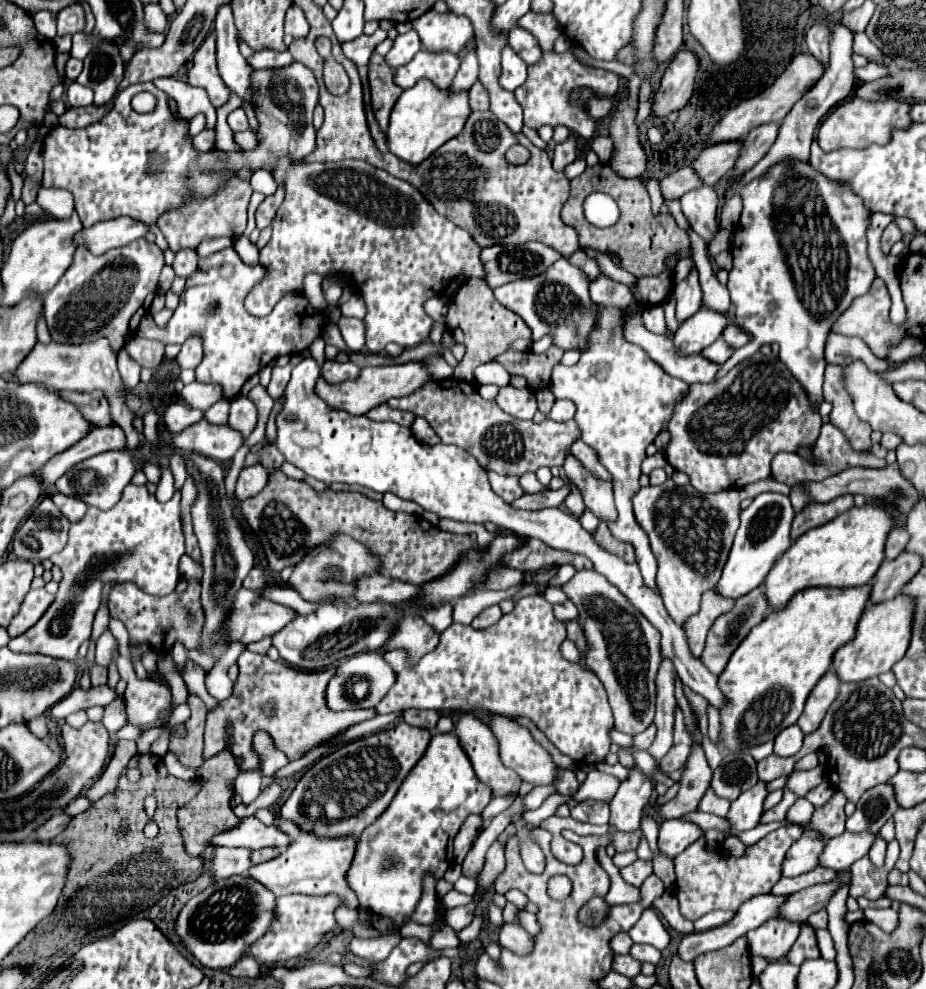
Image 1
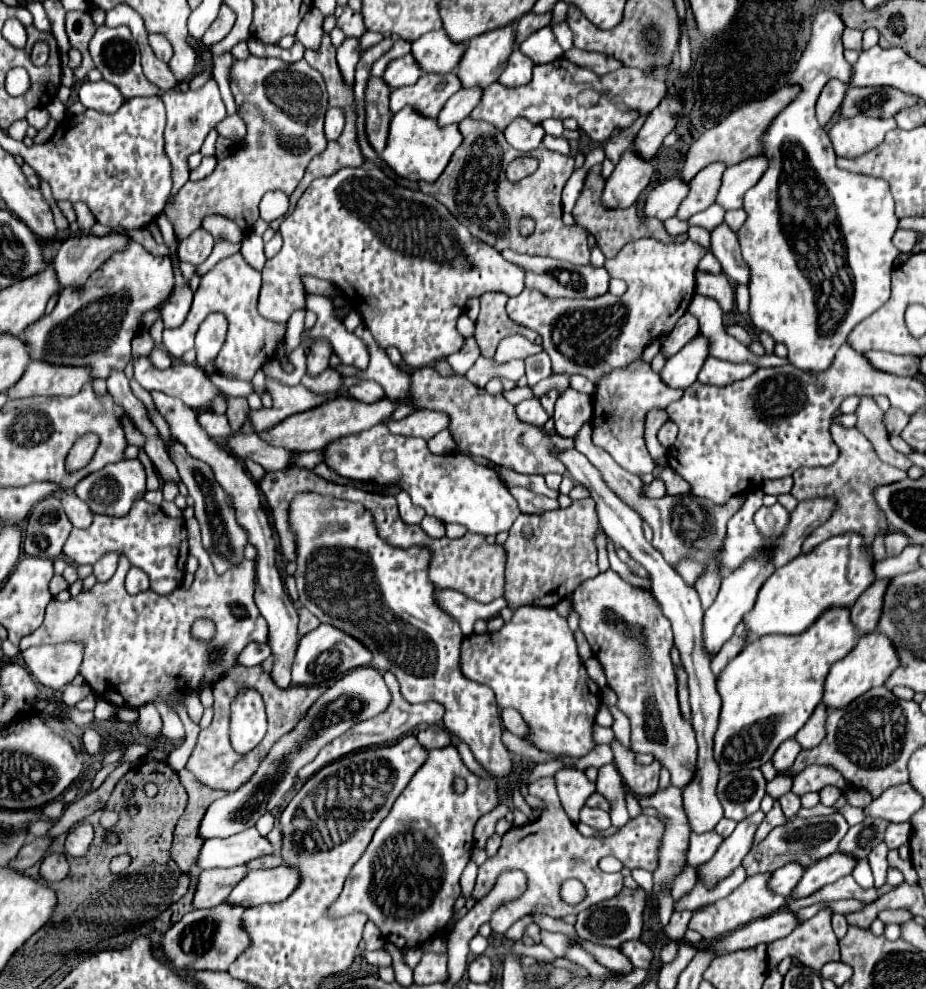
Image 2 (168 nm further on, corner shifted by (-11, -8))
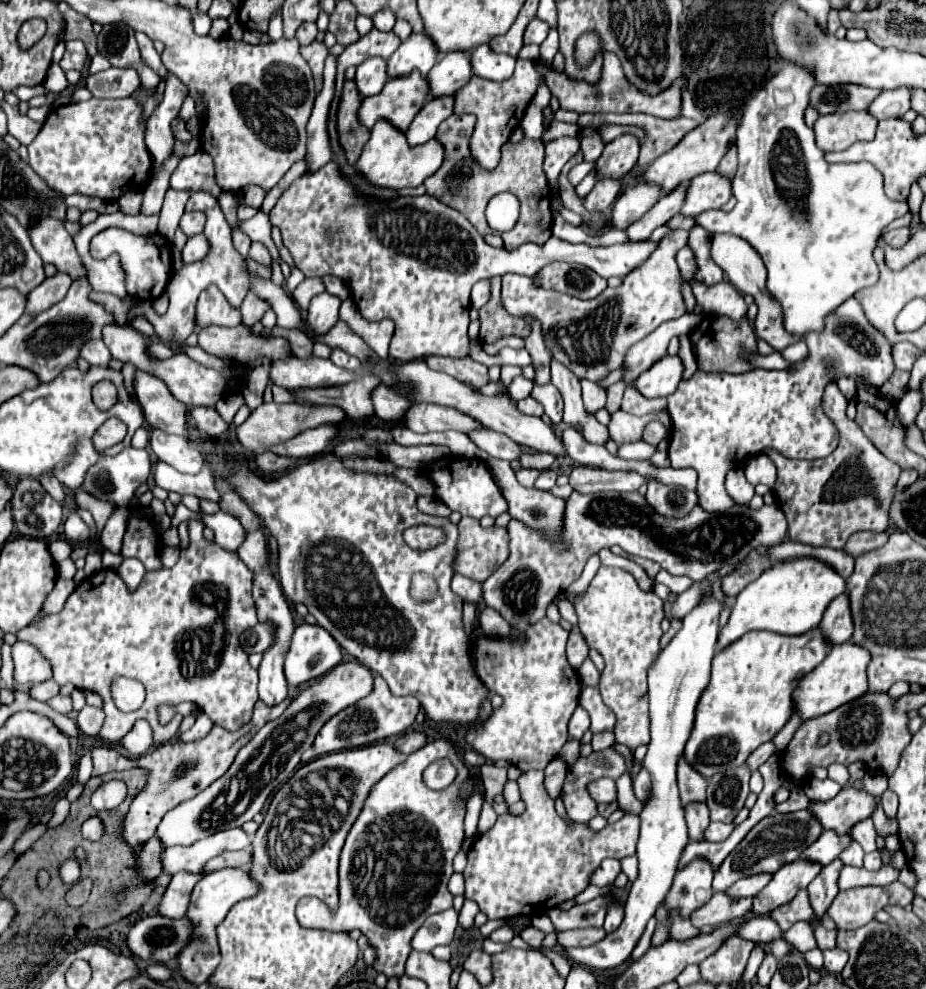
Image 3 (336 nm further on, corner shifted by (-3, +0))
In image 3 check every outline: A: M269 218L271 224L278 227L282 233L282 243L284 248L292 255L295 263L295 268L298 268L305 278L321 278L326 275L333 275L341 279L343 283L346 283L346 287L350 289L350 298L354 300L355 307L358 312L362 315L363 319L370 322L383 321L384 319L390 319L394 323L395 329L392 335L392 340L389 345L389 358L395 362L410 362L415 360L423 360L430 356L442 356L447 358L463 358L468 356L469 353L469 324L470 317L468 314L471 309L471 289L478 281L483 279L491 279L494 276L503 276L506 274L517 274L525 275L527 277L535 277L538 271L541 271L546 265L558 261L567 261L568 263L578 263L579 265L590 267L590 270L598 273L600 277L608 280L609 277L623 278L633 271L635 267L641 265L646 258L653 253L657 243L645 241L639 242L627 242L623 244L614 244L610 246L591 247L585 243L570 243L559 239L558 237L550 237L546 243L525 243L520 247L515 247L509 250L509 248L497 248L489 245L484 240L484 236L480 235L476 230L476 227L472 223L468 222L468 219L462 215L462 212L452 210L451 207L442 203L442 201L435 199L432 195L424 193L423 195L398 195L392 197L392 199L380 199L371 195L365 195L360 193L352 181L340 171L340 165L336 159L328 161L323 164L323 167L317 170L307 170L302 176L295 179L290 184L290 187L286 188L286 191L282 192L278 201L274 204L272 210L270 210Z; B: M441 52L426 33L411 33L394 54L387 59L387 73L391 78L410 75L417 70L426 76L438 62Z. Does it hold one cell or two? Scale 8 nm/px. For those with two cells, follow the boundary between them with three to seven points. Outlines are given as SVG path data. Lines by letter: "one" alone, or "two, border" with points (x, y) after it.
A: one
B: one

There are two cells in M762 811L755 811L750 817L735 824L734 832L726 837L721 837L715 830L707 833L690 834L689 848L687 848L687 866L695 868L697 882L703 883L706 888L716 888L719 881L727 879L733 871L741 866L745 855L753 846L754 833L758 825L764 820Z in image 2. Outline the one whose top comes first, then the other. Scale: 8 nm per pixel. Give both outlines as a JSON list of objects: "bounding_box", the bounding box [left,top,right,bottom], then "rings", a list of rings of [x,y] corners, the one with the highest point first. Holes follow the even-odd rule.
[{"bounding_box":[695,810,765,889],"rings":[[[758,810],[741,823],[735,824],[734,832],[722,840],[712,859],[695,868],[697,882],[711,889],[716,888],[719,881],[732,875],[752,848],[754,833],[764,818],[765,814]]]},{"bounding_box":[687,830,724,868],"rings":[[[715,830],[707,833],[691,832],[687,848],[687,866],[698,868],[700,864],[710,861],[722,840],[724,837],[718,835]]]}]

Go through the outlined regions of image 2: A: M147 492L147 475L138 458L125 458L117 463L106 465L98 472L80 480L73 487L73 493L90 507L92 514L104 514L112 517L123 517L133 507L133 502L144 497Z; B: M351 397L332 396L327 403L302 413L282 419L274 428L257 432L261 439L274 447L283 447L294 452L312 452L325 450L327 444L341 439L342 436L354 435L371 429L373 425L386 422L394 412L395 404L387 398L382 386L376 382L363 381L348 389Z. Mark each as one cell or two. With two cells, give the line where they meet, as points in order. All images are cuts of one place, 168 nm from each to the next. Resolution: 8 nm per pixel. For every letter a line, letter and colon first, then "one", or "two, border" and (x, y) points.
A: one
B: two, border (350, 397), (367, 403), (386, 398)

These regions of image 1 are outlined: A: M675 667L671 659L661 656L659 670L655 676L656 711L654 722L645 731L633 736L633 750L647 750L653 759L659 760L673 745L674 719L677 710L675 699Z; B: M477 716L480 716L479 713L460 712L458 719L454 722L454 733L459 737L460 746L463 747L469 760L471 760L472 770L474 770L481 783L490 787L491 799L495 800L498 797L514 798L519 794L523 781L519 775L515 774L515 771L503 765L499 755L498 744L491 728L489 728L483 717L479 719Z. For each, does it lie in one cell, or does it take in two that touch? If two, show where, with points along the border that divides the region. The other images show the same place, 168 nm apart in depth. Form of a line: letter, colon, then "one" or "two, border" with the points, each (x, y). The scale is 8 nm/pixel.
A: two, border (654, 721), (656, 727), (654, 739), (645, 749)
B: one

